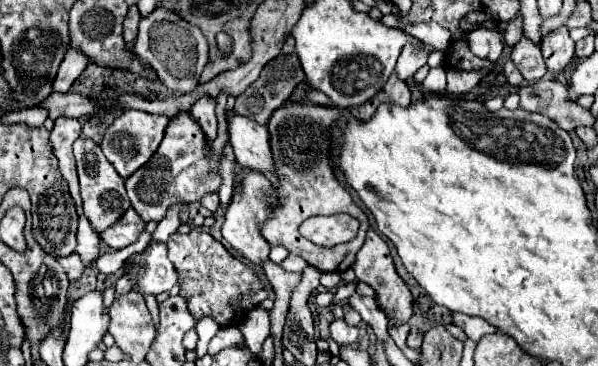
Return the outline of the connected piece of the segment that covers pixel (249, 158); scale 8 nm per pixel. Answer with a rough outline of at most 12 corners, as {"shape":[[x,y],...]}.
{"shape":[[229,111],[237,163],[279,189],[267,127]]}

